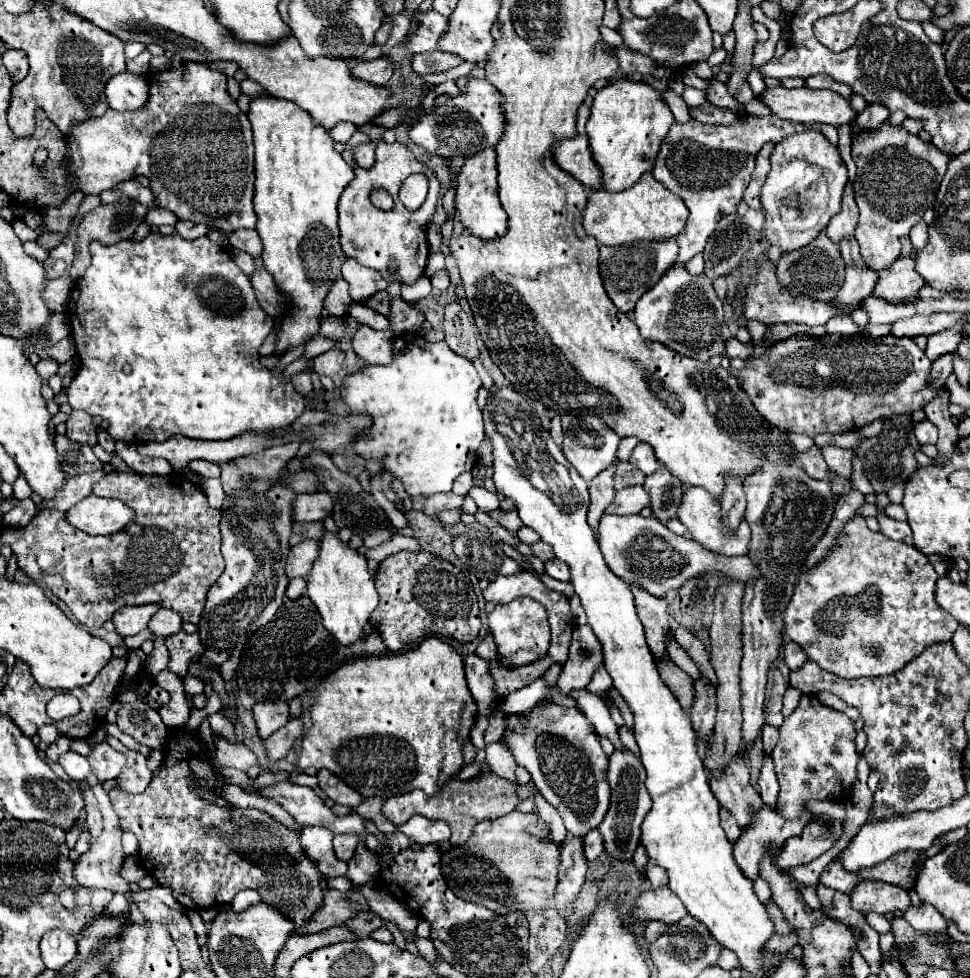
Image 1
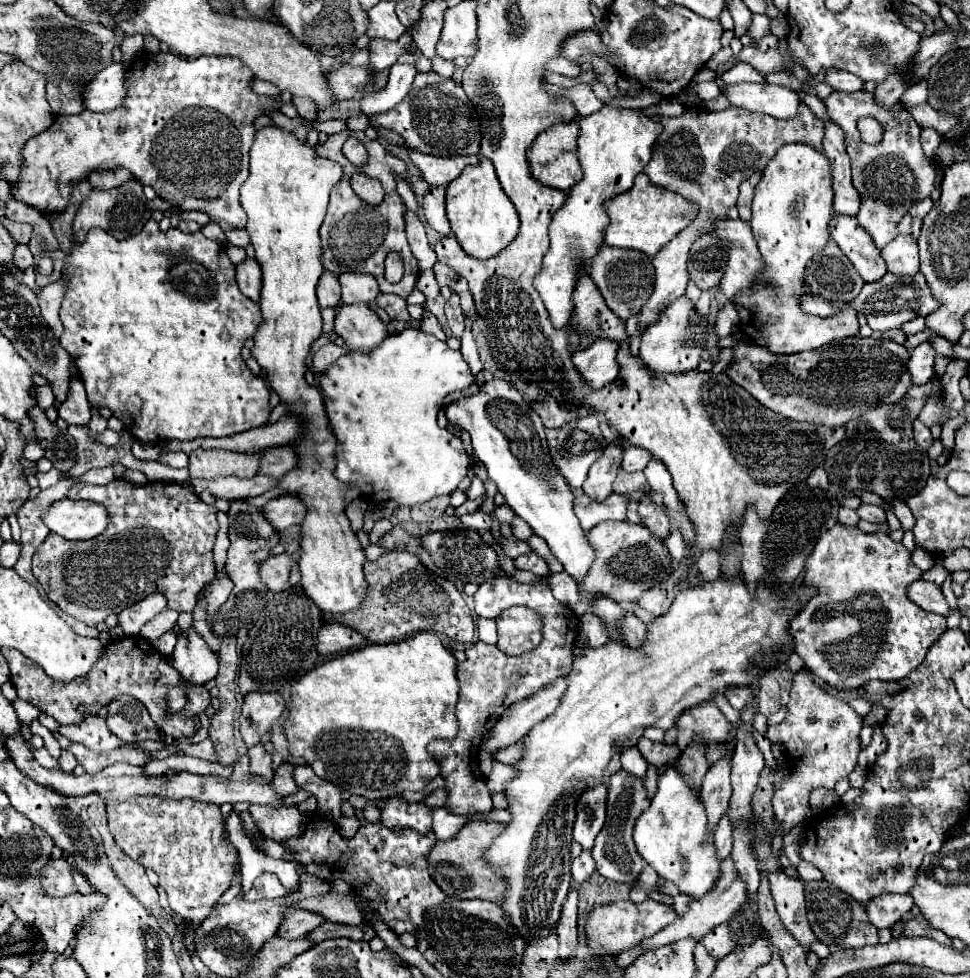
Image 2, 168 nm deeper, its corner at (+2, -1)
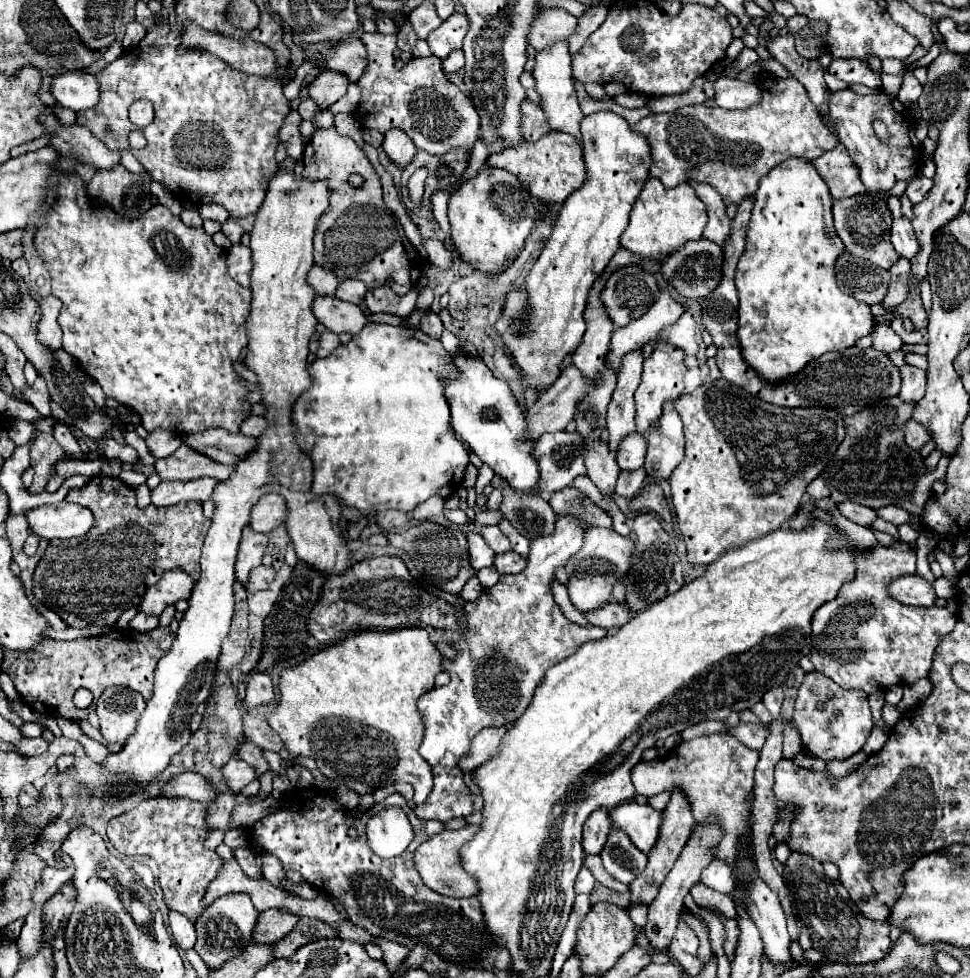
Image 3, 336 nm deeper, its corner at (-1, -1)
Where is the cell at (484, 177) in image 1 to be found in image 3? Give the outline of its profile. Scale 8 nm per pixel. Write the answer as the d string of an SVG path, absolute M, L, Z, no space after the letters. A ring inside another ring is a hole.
M482 168L478 176L466 180L452 192L448 200L448 218L460 258L476 270L498 272L508 268L522 250L536 222L536 208L528 188L514 174L500 168Z

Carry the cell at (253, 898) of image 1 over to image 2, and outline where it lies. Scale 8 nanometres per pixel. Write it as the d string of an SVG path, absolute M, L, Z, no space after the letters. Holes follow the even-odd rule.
M261 874L259 878L253 880L253 886L249 892L245 892L245 900L271 900L271 898L281 898L281 896L287 896L287 894L293 894L297 892L299 886L295 890L289 890L285 888L279 878L275 874Z

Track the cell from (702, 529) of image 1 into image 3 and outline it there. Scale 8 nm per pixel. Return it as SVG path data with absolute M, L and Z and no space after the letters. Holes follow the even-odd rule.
M666 402L664 414L660 416L660 428L648 430L646 434L648 452L644 470L652 480L668 480L674 468L684 458L684 434L678 412L672 402Z

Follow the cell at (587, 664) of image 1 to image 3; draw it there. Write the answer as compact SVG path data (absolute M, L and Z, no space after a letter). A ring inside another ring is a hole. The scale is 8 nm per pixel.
M506 724L506 726L498 726L498 728L486 728L482 730L474 740L472 740L472 746L468 750L468 754L460 760L460 768L464 772L472 772L476 770L478 766L482 766L484 762L488 762L500 748L500 742L504 738L504 734L510 730L512 724Z

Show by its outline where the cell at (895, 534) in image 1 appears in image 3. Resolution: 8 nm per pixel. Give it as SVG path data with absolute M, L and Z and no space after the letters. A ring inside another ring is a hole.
M840 502L838 510L844 518L848 518L860 526L870 526L878 518L876 510L870 510L868 506L862 506L858 502Z

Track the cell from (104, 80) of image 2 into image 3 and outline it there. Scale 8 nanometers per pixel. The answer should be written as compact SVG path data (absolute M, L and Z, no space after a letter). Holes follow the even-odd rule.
M66 72L54 78L50 90L60 106L72 108L74 112L94 108L100 98L98 80L88 72Z

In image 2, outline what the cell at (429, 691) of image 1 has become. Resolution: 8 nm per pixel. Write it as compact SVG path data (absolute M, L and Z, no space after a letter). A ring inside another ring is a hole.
M419 632L415 636L405 638L403 642L391 642L391 644L369 644L363 646L359 650L347 652L343 656L337 656L333 660L323 662L321 666L309 670L307 674L303 674L299 678L299 682L295 682L291 686L291 704L289 704L289 716L283 724L283 732L287 736L289 742L289 752L293 756L301 756L319 778L325 778L329 782L333 782L335 786L339 786L341 790L353 794L353 796L363 796L367 800L379 800L379 798L387 798L395 792L421 792L437 774L439 774L439 764L435 762L435 758L431 758L431 754L427 752L427 744L435 738L445 738L451 740L457 734L457 722L455 722L455 704L457 704L457 694L459 694L459 684L457 684L457 676L455 676L455 658L451 656L451 652L445 650L445 646L441 644L441 640L437 638L437 634L433 632Z

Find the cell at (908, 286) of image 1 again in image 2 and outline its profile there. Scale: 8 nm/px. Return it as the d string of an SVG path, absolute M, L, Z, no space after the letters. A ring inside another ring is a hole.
M897 236L881 250L889 272L897 276L913 276L919 270L919 246L917 240L907 236Z

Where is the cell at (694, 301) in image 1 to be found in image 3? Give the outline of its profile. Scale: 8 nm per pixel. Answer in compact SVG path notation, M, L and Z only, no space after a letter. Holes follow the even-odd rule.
M656 342L654 352L644 360L644 370L642 370L642 382L636 390L636 422L638 422L638 432L644 434L652 420L662 416L662 406L664 402L676 400L684 392L684 372L688 370L684 364L686 352L668 344L668 342Z

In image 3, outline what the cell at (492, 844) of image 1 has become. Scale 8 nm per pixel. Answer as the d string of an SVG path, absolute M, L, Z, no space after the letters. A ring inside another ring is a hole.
M466 824L464 828L454 830L454 832L444 830L418 846L418 850L414 852L414 866L428 888L450 898L478 896L478 882L474 880L474 876L466 876L466 870L462 870L462 864L460 864L460 848L464 846L464 842L474 838L478 828L480 828L478 824Z

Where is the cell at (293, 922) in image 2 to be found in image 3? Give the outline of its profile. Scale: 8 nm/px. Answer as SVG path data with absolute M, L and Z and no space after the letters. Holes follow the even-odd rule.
M266 910L258 918L258 926L254 930L254 942L276 944L280 938L290 934L298 924L298 916L286 914L280 910Z

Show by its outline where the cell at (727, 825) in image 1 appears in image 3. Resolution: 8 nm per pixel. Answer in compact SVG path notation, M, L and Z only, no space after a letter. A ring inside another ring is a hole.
M712 860L706 866L706 870L702 872L700 882L718 890L718 892L724 892L724 894L730 894L736 886L734 878L732 878L732 868L726 866L722 860Z

